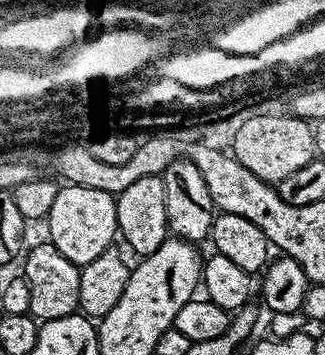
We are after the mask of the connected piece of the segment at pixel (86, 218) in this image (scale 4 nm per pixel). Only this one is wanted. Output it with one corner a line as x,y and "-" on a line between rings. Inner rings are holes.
62,185
58,195
55,196
55,202
51,204
47,224
49,224
48,241
53,242
55,248
59,248
63,256
67,256
67,260
71,260
79,267
86,266
88,262
99,257
103,251
110,249
114,245
113,237
115,239
118,237
116,197
107,192
99,192
99,188

